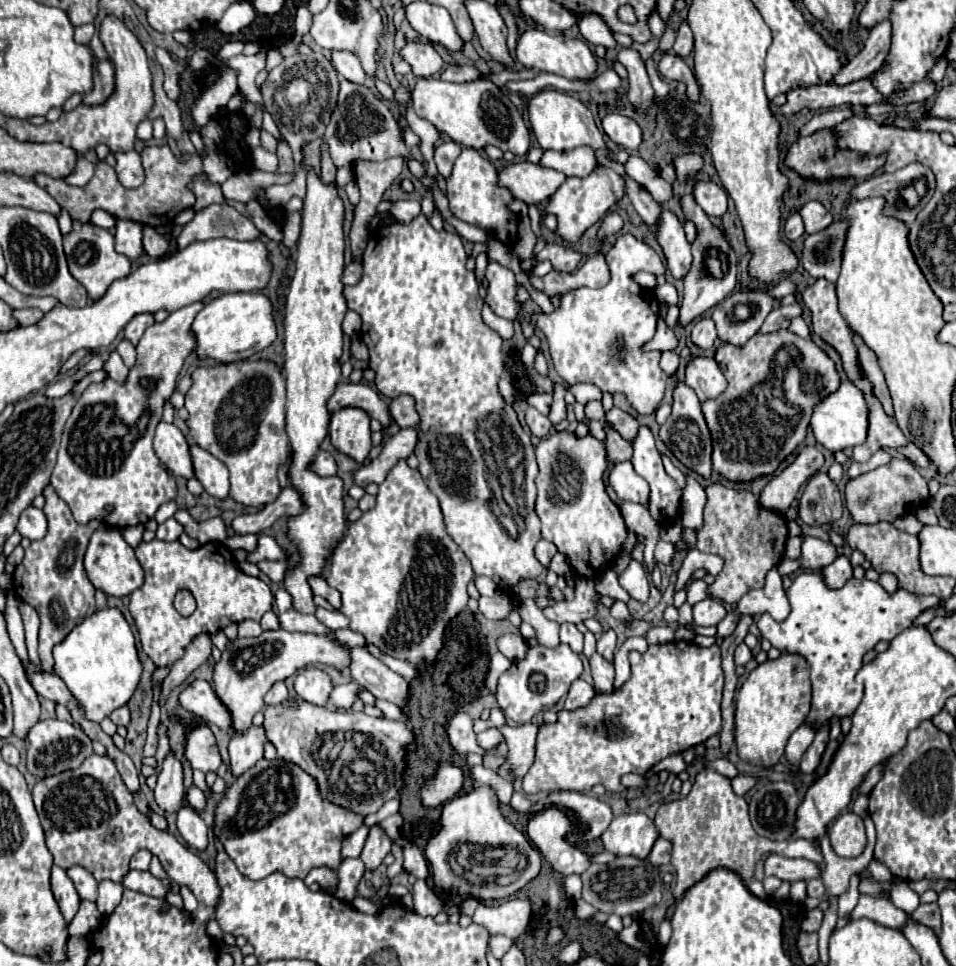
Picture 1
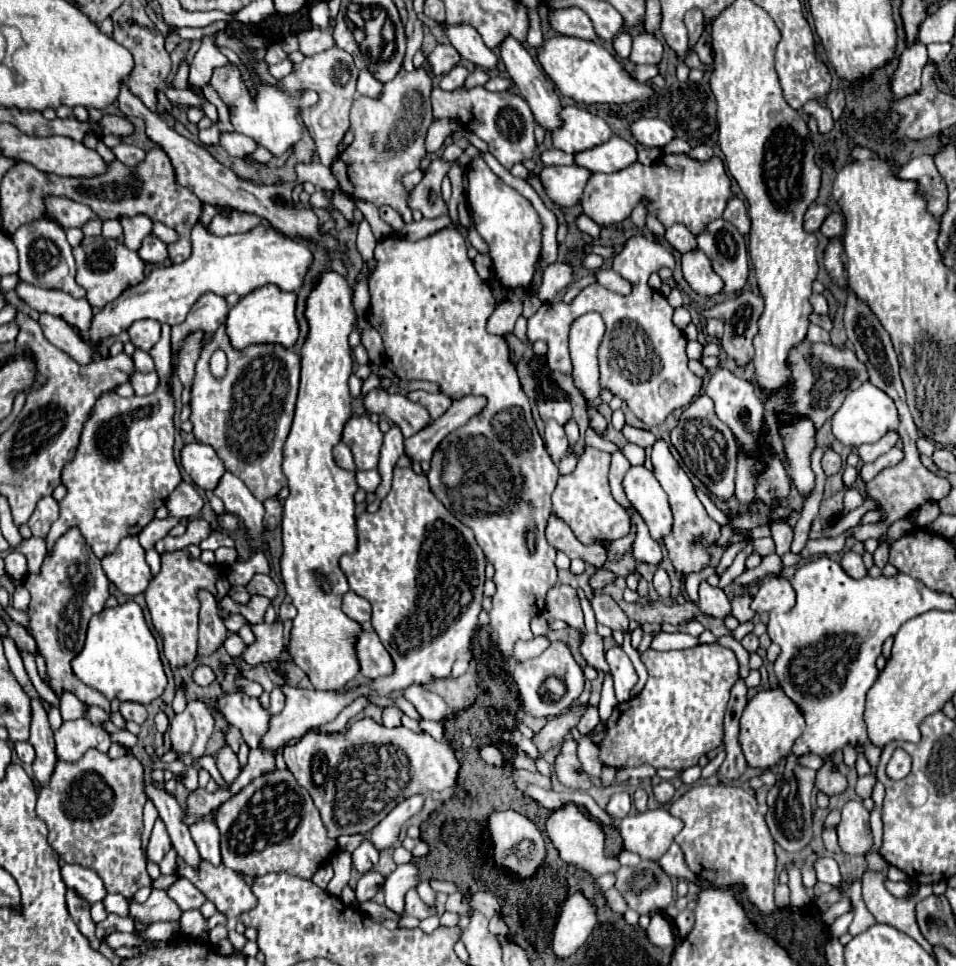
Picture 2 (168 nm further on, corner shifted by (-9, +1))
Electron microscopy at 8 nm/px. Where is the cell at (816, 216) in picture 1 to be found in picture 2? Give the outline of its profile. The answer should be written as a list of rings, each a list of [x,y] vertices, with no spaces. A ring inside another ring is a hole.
[[[831,213],[831,215],[825,219],[825,223],[821,225],[821,233],[823,233],[825,237],[833,239],[833,237],[837,237],[837,235],[843,231],[843,227],[845,227],[845,217],[843,217],[843,213]]]

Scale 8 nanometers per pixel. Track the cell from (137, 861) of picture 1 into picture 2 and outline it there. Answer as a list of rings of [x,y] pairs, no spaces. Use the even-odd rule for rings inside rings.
[[[157,819],[155,827],[153,827],[153,833],[151,833],[151,839],[149,839],[149,845],[147,845],[147,857],[151,861],[159,863],[169,849],[171,849],[169,833],[165,829],[165,823],[161,819]]]

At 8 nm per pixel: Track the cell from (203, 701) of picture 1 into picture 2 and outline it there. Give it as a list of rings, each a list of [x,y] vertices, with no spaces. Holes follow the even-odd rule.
[[[231,693],[221,695],[217,707],[223,711],[227,723],[235,725],[243,733],[243,739],[251,749],[261,747],[261,737],[269,731],[271,713],[261,707],[259,699],[245,693]]]

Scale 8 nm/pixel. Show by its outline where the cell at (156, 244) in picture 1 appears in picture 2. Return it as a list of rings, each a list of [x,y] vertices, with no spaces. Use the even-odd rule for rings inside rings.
[[[153,235],[145,237],[145,241],[141,241],[141,247],[139,247],[137,253],[139,253],[139,257],[141,257],[145,263],[149,263],[149,265],[161,265],[161,263],[165,263],[167,257],[169,257],[167,245],[165,245],[161,239],[153,237]]]

